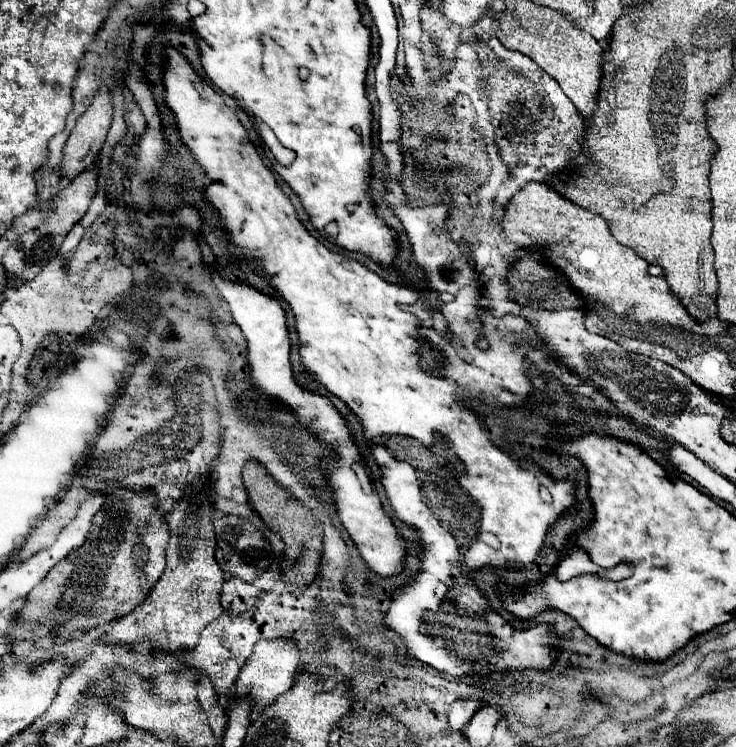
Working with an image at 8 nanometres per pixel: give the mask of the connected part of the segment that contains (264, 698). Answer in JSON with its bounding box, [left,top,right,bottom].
[234,639,300,713]

